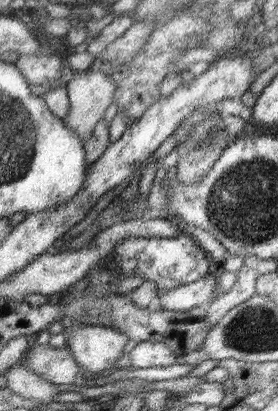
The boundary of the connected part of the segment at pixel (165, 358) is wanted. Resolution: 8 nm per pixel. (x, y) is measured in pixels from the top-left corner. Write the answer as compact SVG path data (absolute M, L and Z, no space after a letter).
M138 342L129 353L131 366L137 369L171 366L176 356L163 342Z

